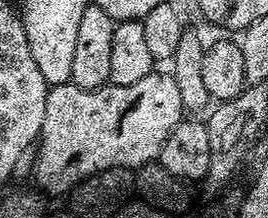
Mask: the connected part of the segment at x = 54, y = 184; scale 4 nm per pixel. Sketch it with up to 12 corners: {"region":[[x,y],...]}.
{"region":[[174,76],[50,85],[36,178],[67,192],[158,161]]}

